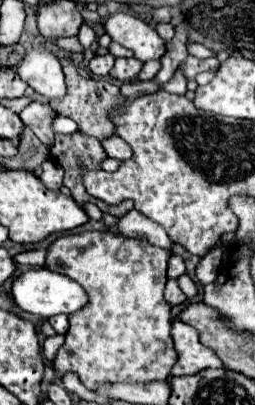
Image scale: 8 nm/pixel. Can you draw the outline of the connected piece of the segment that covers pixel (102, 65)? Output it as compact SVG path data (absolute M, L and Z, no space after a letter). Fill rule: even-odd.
M110 53L108 55L96 55L90 61L90 71L96 77L108 77L112 67L114 67L114 55L110 55Z

